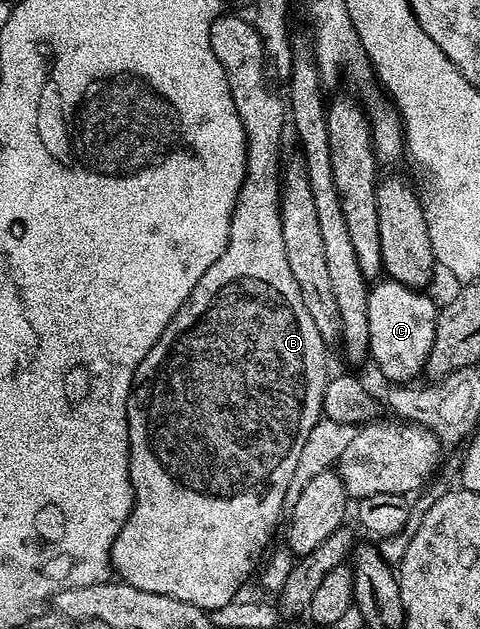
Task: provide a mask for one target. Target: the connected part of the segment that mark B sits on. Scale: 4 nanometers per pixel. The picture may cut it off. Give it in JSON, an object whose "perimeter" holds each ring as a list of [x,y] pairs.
{"perimeter":[[[219,16],[215,18],[214,23],[210,25],[210,43],[212,44],[212,52],[216,52],[216,60],[220,60],[220,64],[224,68],[224,72],[228,76],[228,86],[232,92],[232,100],[236,104],[236,112],[240,112],[240,124],[244,124],[244,132],[246,133],[246,178],[242,181],[242,188],[238,193],[236,208],[232,214],[232,224],[230,225],[230,243],[226,246],[225,252],[220,256],[220,260],[216,260],[216,264],[212,264],[212,268],[208,268],[208,272],[204,272],[204,276],[200,278],[196,284],[196,288],[190,294],[190,299],[187,300],[180,308],[180,312],[176,312],[176,316],[168,324],[168,328],[164,328],[164,332],[160,336],[160,340],[156,340],[156,344],[148,352],[148,356],[144,356],[144,360],[140,364],[140,368],[134,374],[134,387],[130,389],[130,399],[128,400],[128,440],[130,441],[130,483],[134,489],[134,507],[130,510],[128,520],[124,524],[124,528],[120,528],[120,532],[116,536],[116,540],[110,549],[110,565],[113,573],[117,575],[123,582],[127,582],[132,588],[140,588],[144,592],[156,592],[164,596],[172,596],[176,600],[184,600],[188,604],[192,604],[196,608],[207,612],[214,609],[223,608],[224,605],[235,601],[239,597],[238,589],[249,580],[250,577],[255,577],[256,571],[259,569],[260,563],[263,561],[264,555],[267,553],[266,545],[274,538],[274,533],[278,530],[278,521],[283,521],[284,511],[287,509],[288,503],[288,488],[292,484],[292,476],[296,476],[296,468],[300,464],[300,452],[304,452],[304,444],[308,444],[308,436],[312,432],[312,428],[323,417],[322,401],[324,400],[324,392],[326,391],[326,383],[328,381],[328,373],[326,374],[326,346],[322,333],[316,328],[315,321],[308,312],[308,304],[304,304],[304,296],[296,282],[296,276],[292,274],[292,268],[288,266],[288,252],[284,250],[284,236],[282,235],[282,188],[283,188],[283,170],[284,161],[282,162],[282,129],[287,129],[288,126],[288,106],[278,94],[273,94],[266,87],[266,66],[268,67],[268,51],[260,40],[258,30],[254,27],[253,21],[242,18],[225,18]]]}

